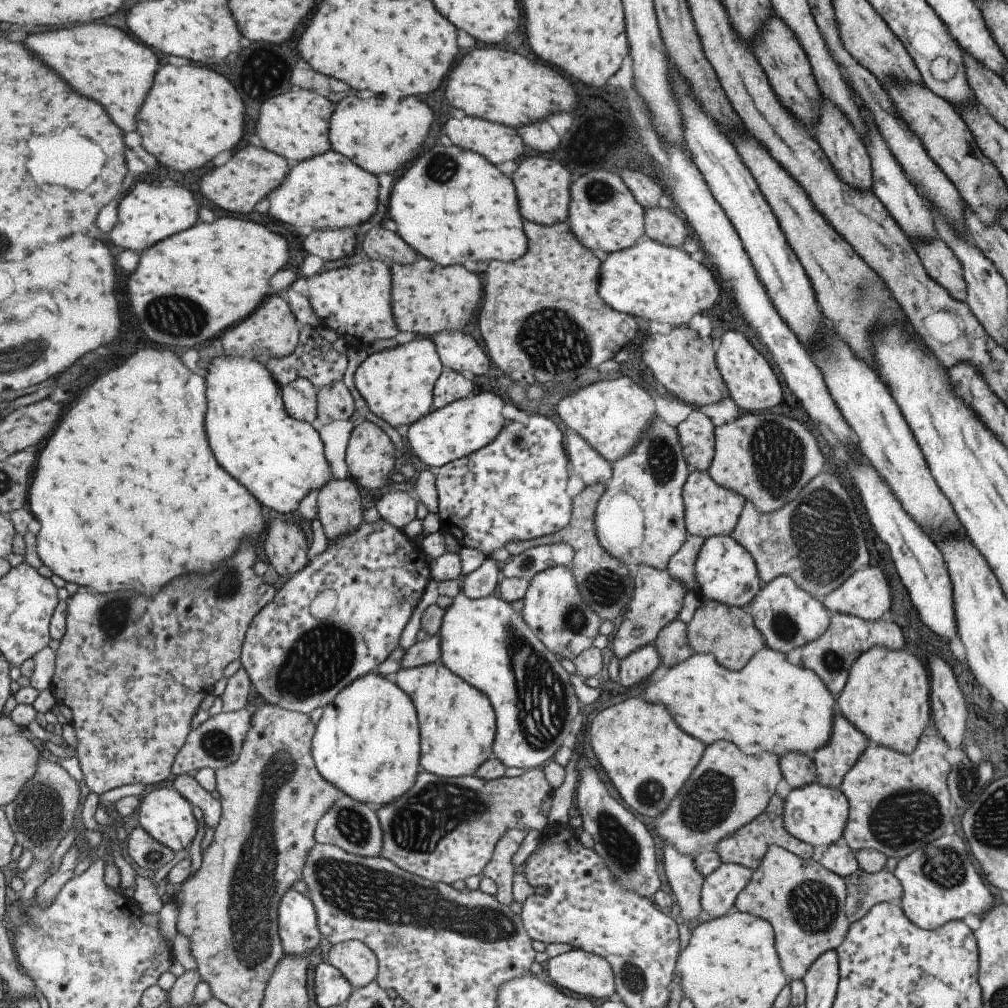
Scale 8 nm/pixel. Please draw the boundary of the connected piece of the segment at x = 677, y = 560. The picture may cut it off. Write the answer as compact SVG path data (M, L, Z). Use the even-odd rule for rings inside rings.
M687 535L679 550L668 560L666 570L674 581L685 587L685 592L696 591L694 582L694 564L704 538Z

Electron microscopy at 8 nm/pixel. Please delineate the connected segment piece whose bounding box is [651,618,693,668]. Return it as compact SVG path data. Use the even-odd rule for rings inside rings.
M673 619L666 624L651 644L667 668L685 660L693 652L686 643L686 624Z

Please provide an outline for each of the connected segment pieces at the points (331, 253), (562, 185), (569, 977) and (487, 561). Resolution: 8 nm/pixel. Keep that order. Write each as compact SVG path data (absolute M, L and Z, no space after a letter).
M354 228L317 229L305 233L303 250L306 254L319 256L324 263L329 260L341 260L354 252Z
M530 156L518 162L517 168L509 174L513 183L521 218L538 225L549 225L566 222L570 199L569 172L559 163L545 156Z
M571 949L547 961L547 976L563 990L581 996L611 998L614 978L610 964L602 957Z
M485 556L477 569L466 574L459 581L460 591L470 599L493 594L497 581L501 578L500 566L499 562Z

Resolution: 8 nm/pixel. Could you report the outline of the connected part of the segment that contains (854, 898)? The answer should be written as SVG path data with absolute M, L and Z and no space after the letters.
M857 868L843 882L846 890L844 911L850 923L860 919L869 907L882 902L897 903L902 897L899 881L885 868L876 873Z

